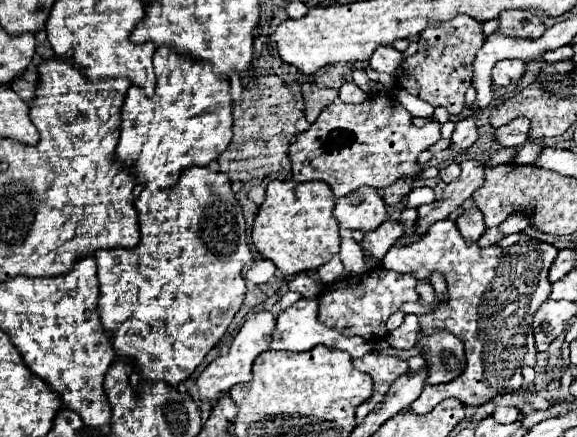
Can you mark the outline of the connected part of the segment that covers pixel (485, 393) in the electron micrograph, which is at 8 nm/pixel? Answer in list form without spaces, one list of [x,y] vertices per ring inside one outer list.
[[[436,221],[414,243],[394,245],[382,259],[384,269],[402,275],[412,275],[416,281],[428,281],[432,273],[442,273],[448,287],[448,299],[430,315],[420,315],[422,333],[436,329],[452,331],[462,339],[466,349],[464,371],[440,385],[428,385],[412,403],[412,413],[428,413],[446,397],[456,397],[464,405],[480,405],[498,393],[520,391],[520,369],[530,363],[536,349],[532,337],[532,315],[550,295],[548,271],[558,255],[550,243],[530,239],[526,233],[512,233],[496,245],[480,247],[476,241],[466,241],[456,229],[456,221]]]

